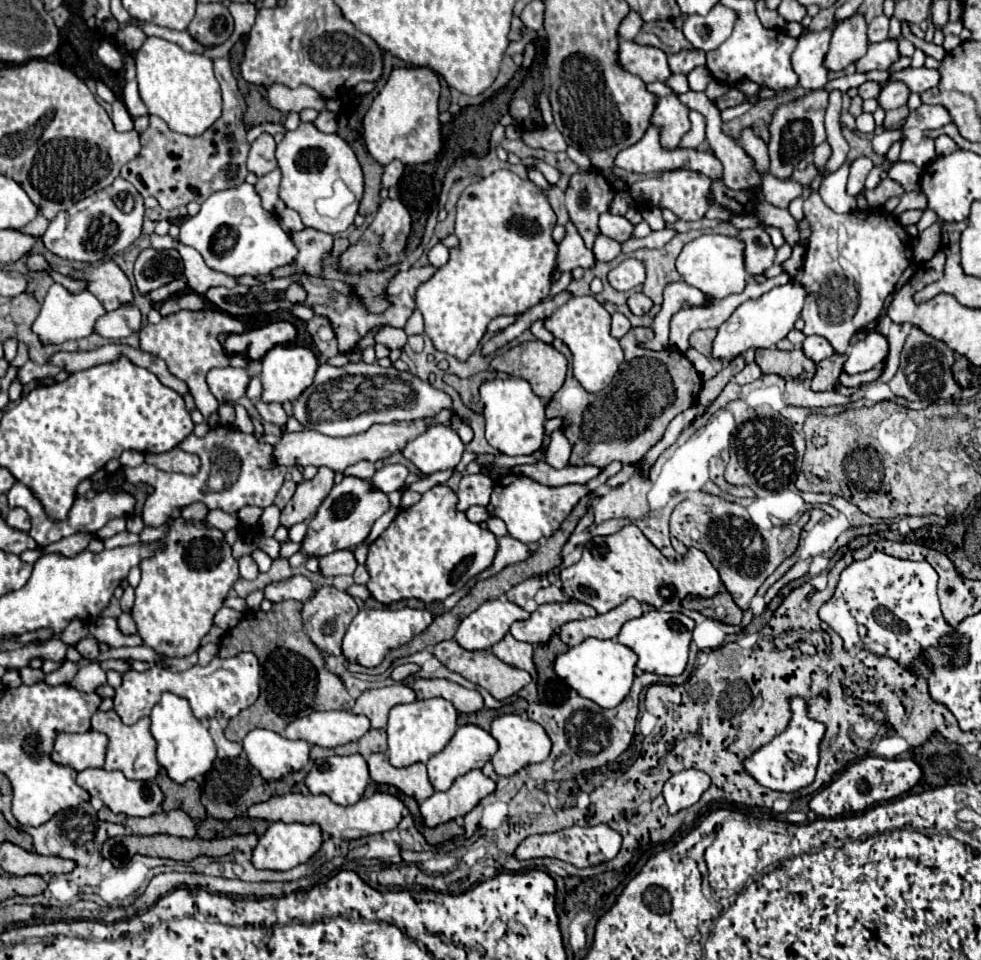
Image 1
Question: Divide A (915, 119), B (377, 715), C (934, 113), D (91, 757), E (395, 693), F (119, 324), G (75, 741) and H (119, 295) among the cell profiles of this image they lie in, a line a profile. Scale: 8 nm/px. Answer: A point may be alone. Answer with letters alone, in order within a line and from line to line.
A C
B E
D G
F
H

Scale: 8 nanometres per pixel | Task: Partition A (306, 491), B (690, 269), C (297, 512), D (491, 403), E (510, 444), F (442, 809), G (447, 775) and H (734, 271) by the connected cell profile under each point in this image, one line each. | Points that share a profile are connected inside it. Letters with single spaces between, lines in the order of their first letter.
A C
B H
D E
F
G

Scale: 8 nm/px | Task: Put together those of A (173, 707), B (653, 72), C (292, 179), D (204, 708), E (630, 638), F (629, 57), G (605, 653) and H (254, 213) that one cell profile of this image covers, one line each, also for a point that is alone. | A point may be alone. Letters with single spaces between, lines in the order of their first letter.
A
B F
C
D
E
G
H

